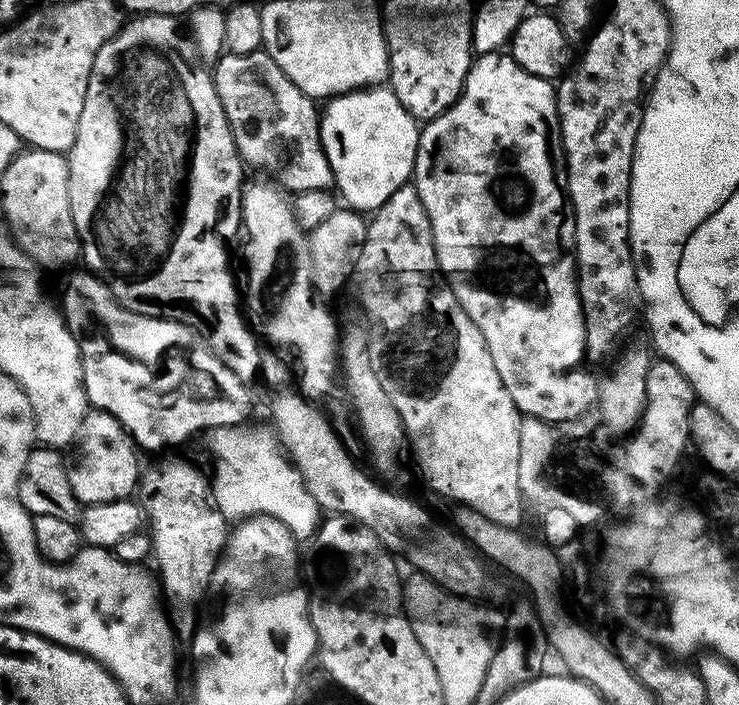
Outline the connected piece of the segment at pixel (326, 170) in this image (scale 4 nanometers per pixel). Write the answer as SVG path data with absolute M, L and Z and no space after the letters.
M257 50L250 54L228 52L222 55L214 65L214 79L222 110L236 143L236 151L249 169L257 168L258 171L265 172L269 177L264 176L273 185L279 186L288 194L322 191L333 187L332 167L324 153L324 143L320 141L320 116L318 108L312 105L315 104L313 97L298 90L298 86L286 78L278 62L274 62L267 51Z

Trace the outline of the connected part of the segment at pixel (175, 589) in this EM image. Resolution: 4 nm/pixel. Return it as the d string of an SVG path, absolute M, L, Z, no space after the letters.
M172 460L160 472L160 489L156 497L146 504L146 516L152 519L150 535L153 540L153 557L157 558L156 569L169 605L175 606L178 614L184 614L196 603L207 590L211 580L213 583L219 561L230 535L230 524L224 521L224 512L219 508L213 485L188 460Z

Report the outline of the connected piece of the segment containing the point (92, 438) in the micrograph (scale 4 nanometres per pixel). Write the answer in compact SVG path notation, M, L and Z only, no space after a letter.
M92 410L84 418L79 444L80 473L77 471L73 477L79 503L87 506L129 499L140 480L140 455L142 455L132 435L109 412Z

